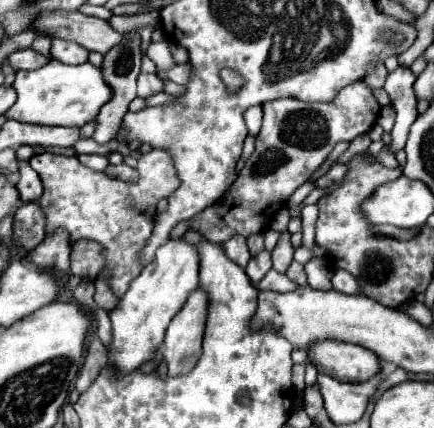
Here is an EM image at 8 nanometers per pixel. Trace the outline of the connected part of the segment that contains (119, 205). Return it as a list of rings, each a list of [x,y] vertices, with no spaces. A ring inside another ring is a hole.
[[[151,149],[149,153],[143,153],[139,157],[137,183],[125,183],[93,171],[81,165],[75,155],[67,157],[57,153],[39,153],[29,159],[29,165],[39,173],[45,187],[39,203],[47,213],[47,233],[55,231],[55,227],[63,227],[69,231],[71,243],[75,239],[93,239],[101,243],[107,257],[105,267],[111,271],[111,289],[117,297],[123,297],[123,293],[129,289],[129,283],[143,269],[139,251],[145,247],[147,237],[151,235],[157,201],[171,195],[181,183],[171,153],[165,149]],[[123,225],[131,225],[127,237],[123,237]]]

